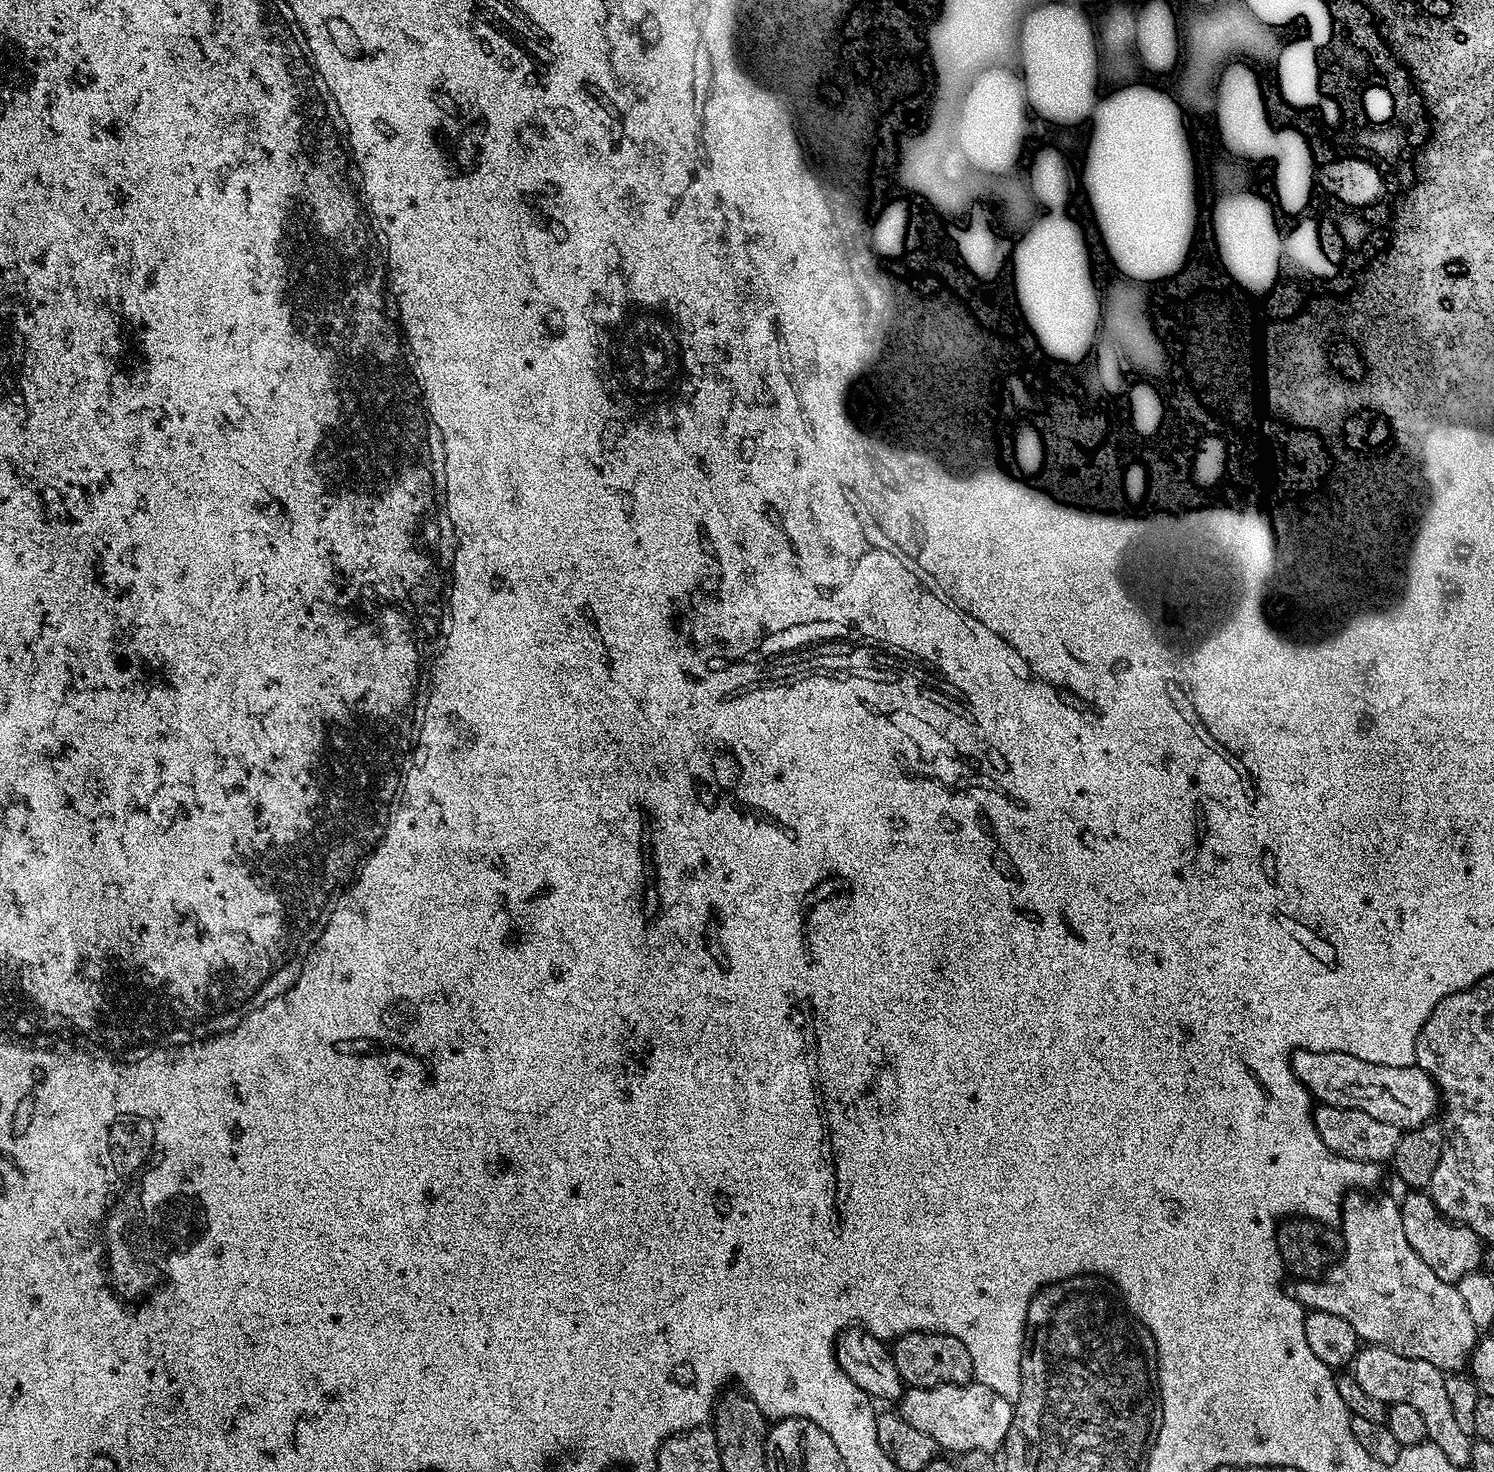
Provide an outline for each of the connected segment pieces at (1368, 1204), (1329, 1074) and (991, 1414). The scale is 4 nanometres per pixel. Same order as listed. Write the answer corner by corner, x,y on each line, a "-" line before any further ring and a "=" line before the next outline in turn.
1352,1190
1345,1195
1342,1205
1343,1253
1319,1278
1295,1281
1296,1301
1313,1312
1338,1314
1338,1318
1346,1318
1365,1345
1394,1350
1394,1354
1430,1362
1430,1366
1439,1368
1445,1374
1467,1369
1472,1351
1476,1348
1478,1329
1474,1318
1470,1318
1466,1310
1466,1302
1462,1302
1462,1294
1458,1294
1455,1284
1442,1282
1442,1278
1438,1278
1438,1274
1434,1274
1434,1270
1430,1270
1430,1266
1414,1254
1402,1230
1399,1203
1388,1196
1372,1195
1376,1194
1365,1194
1360,1190
=
1298,1048
1292,1053
1292,1072
1313,1101
1330,1108
1353,1108
1390,1122
1401,1130
1420,1128
1437,1115
1442,1097
1436,1084
1422,1069
1395,1064
1371,1064
1345,1052
1311,1052
=
939,1384
933,1388
908,1388
898,1401
898,1415
910,1422
914,1430
930,1434
937,1449
952,1452
948,1454
970,1450
995,1453
1003,1449
1013,1407
1013,1401
1002,1398
1002,1394
984,1384

